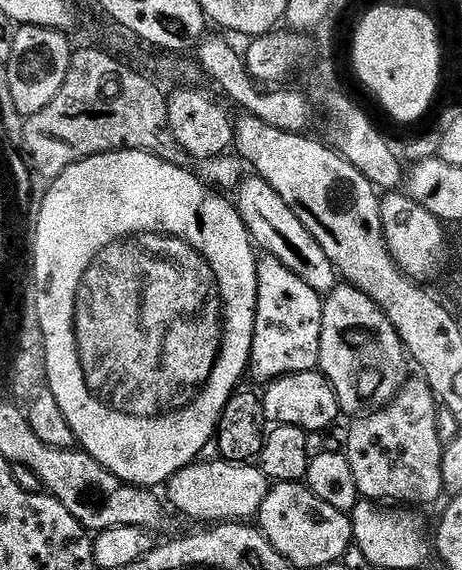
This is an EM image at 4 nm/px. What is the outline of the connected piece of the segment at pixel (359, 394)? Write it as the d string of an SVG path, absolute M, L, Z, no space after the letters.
M337 284L328 297L321 308L321 326L315 343L321 361L319 369L342 403L369 398L380 388L389 361L402 349L401 339L384 312L354 286Z

